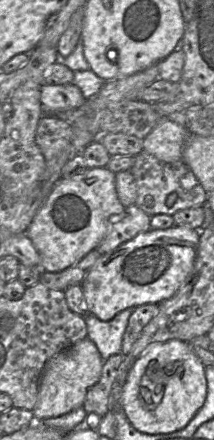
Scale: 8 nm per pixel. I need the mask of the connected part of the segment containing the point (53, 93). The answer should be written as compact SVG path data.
M72 83L63 85L42 84L40 92L44 114L77 109L86 102L81 90Z

